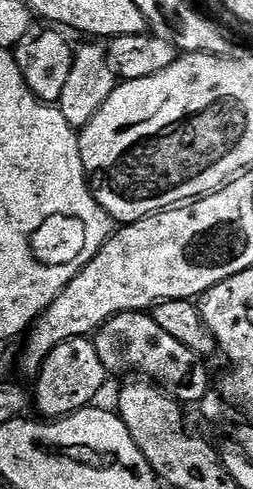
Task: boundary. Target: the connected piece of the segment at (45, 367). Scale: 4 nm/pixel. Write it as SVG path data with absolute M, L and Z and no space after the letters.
M90 337L74 338L52 348L37 371L38 378L35 390L33 386L34 409L39 409L44 419L54 420L76 414L84 406L92 405L109 379L109 371L105 364L101 364L101 356L97 356L97 348Z

